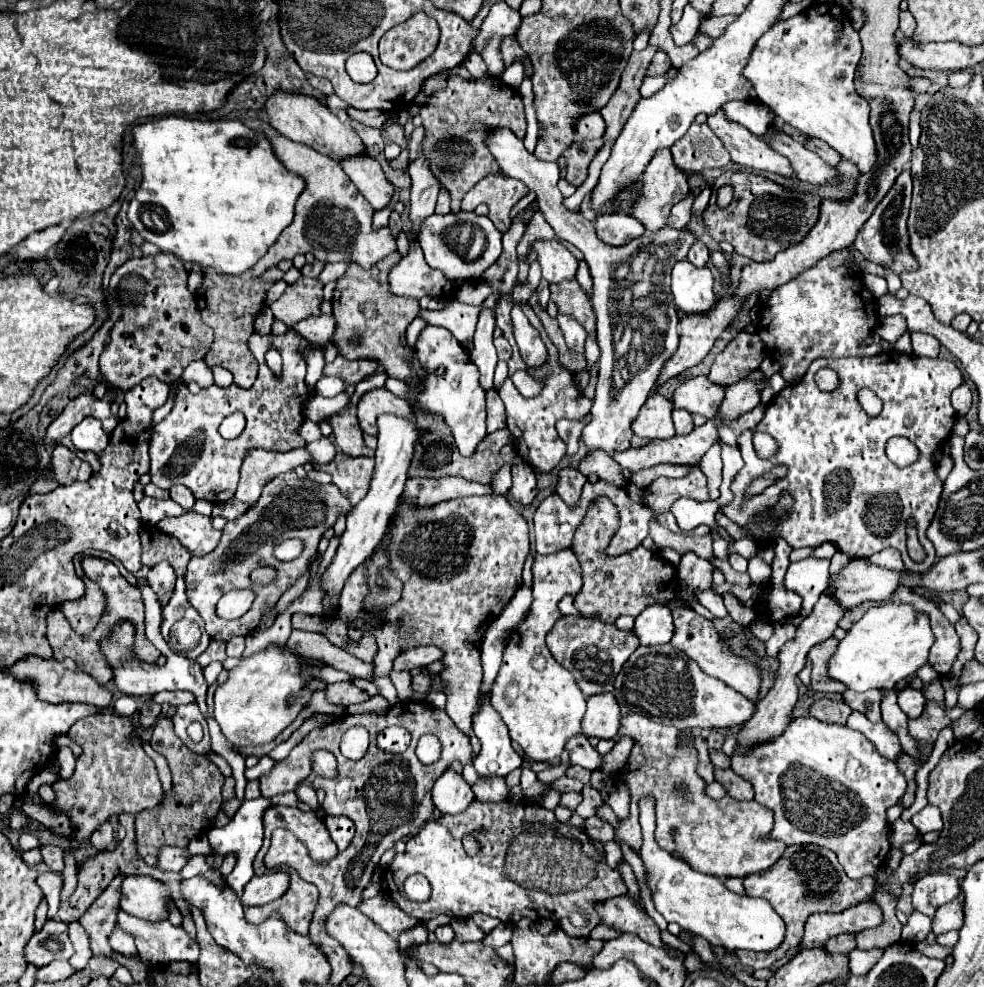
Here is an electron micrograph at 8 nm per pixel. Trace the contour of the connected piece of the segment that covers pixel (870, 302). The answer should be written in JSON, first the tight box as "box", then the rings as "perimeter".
{"box":[758,250,882,382],"perimeter":[[[848,250],[830,254],[822,258],[818,264],[812,268],[800,272],[796,278],[790,282],[782,284],[782,288],[772,292],[772,298],[764,304],[762,308],[762,318],[758,322],[758,336],[762,338],[766,350],[782,364],[780,374],[788,380],[794,382],[796,378],[806,374],[806,368],[812,364],[816,358],[842,358],[842,356],[874,356],[882,352],[878,344],[862,348],[860,342],[868,338],[868,332],[878,324],[878,314],[874,308],[874,296],[864,288],[864,282],[860,276],[846,276],[842,272],[842,260],[854,260],[854,256]]]}

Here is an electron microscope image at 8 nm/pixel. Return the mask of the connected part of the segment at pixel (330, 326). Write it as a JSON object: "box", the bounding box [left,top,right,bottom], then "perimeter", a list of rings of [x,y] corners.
{"box":[288,314,336,346],"perimeter":[[[322,314],[318,318],[308,318],[308,320],[302,320],[294,326],[288,326],[292,330],[296,330],[302,338],[306,338],[308,342],[314,342],[314,344],[320,344],[320,346],[326,346],[330,344],[332,336],[334,336],[334,330],[336,330],[336,320],[332,314]]]}

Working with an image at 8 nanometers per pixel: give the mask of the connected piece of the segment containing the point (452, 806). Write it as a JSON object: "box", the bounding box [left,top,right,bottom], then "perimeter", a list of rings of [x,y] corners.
{"box":[432,770,474,814],"perimeter":[[[446,770],[432,788],[432,800],[442,814],[458,814],[474,800],[474,792],[462,774]]]}

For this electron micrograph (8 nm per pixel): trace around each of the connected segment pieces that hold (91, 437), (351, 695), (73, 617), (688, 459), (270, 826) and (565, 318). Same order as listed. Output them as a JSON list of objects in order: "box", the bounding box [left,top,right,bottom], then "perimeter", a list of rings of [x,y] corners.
[{"box":[70,418,110,452],"perimeter":[[[96,418],[82,420],[72,430],[70,436],[72,436],[72,442],[78,450],[92,450],[92,452],[102,452],[110,440],[110,436],[102,428],[102,422]]]},{"box":[326,682,372,706],"perimeter":[[[336,682],[336,684],[328,684],[326,686],[326,700],[330,704],[336,704],[336,706],[352,706],[352,704],[360,704],[360,702],[366,702],[370,700],[372,696],[362,690],[362,688],[356,688],[354,684],[350,682]]]},{"box":[60,578,106,636],"perimeter":[[[87,578],[82,579],[86,582],[86,596],[74,604],[62,604],[60,610],[76,634],[88,636],[96,628],[106,608],[106,594],[96,582]]]},{"box":[614,420,718,472],"perimeter":[[[712,420],[704,426],[694,428],[686,436],[672,436],[670,440],[654,440],[644,448],[628,448],[626,452],[618,452],[614,460],[632,472],[656,466],[656,464],[680,464],[690,466],[694,456],[694,466],[698,466],[700,458],[708,452],[708,448],[716,442],[718,430]]]},{"box":[254,806,338,874],"perimeter":[[[270,806],[264,812],[264,846],[260,848],[256,860],[254,860],[254,872],[256,874],[268,874],[270,870],[264,866],[262,858],[268,852],[270,846],[270,834],[276,828],[290,830],[308,850],[314,860],[326,864],[326,860],[332,860],[334,854],[338,854],[338,848],[334,840],[330,838],[328,828],[322,824],[320,818],[316,818],[314,812],[302,812],[298,808],[288,806]]]},{"box":[556,314,586,352],"perimeter":[[[558,314],[556,316],[562,332],[564,332],[564,338],[566,338],[566,344],[570,350],[574,352],[584,352],[584,340],[586,340],[586,330],[580,322],[576,322],[576,318],[568,316],[568,314]]]}]

